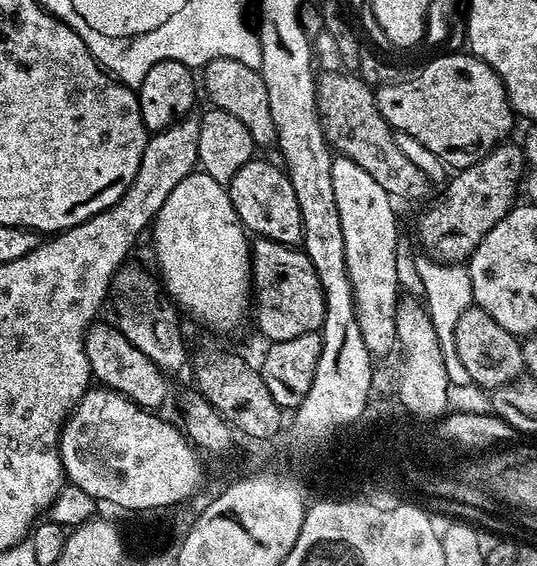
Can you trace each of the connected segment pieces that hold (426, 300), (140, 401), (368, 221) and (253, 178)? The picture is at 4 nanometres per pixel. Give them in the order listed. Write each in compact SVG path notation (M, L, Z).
M420 254L416 260L416 276L424 287L422 303L428 310L430 322L434 322L434 334L438 334L438 346L442 346L442 362L446 362L448 383L453 389L469 387L472 384L470 374L466 374L466 366L462 366L462 358L458 358L458 346L454 342L454 330L458 326L458 318L473 307L470 274L463 263L442 264L427 254Z
M93 322L88 325L84 333L84 349L86 350L86 358L90 362L90 370L93 377L103 387L113 388L115 392L120 392L127 400L133 400L140 408L149 410L160 410L160 407L168 400L168 380L169 377L154 362L150 362L150 358L146 358L146 354L142 354L142 350L138 350L138 346L134 346L132 342L120 333L119 327L108 324L100 324L101 322Z
M339 154L332 157L332 169L330 170L330 178L334 178L334 202L338 202L338 218L342 222L342 242L346 245L346 270L350 278L350 286L352 287L352 297L354 298L354 310L358 318L358 330L362 330L362 342L366 342L366 350L374 358L380 358L387 354L391 348L397 347L396 343L396 305L398 303L398 295L396 291L400 288L400 268L396 265L396 247L400 244L400 224L396 221L396 208L393 197L388 195L386 190L382 190L382 186L378 186L378 182L374 182L374 178L370 178L370 174L366 174L366 170L362 170L362 166L358 166L358 162L352 162L350 158Z
M260 158L246 162L246 166L242 166L242 170L238 170L238 174L228 181L228 197L241 224L253 237L296 246L304 238L302 214L287 171L279 163L276 164Z

